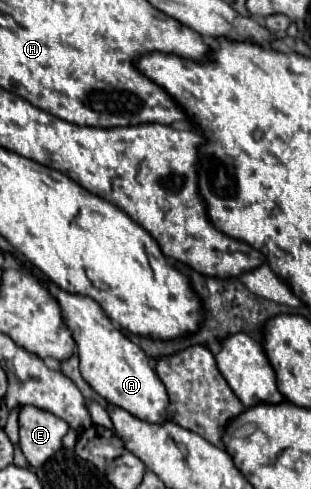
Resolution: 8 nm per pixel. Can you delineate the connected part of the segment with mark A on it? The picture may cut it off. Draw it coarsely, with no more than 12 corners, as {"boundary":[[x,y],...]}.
{"boundary":[[50,296],[82,378],[136,418],[170,418],[150,358],[92,298]]}

